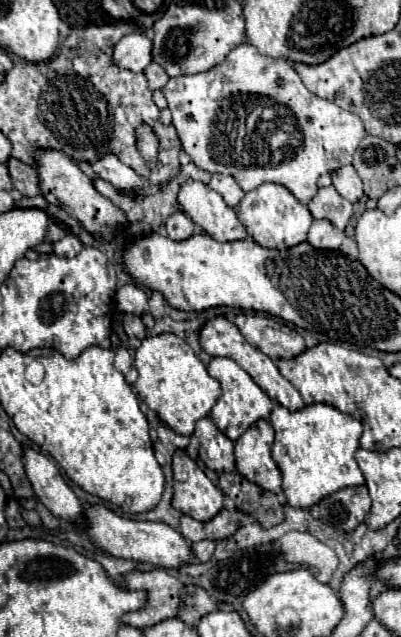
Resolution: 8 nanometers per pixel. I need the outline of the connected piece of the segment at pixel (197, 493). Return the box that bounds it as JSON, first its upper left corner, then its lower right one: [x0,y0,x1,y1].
[172,453,224,521]

